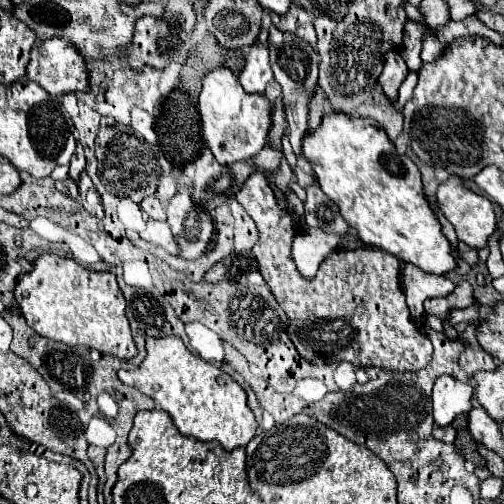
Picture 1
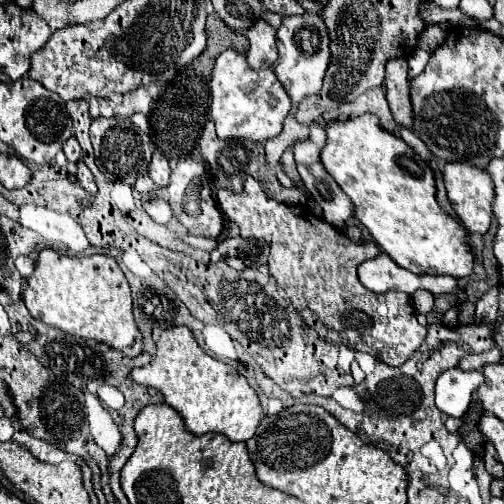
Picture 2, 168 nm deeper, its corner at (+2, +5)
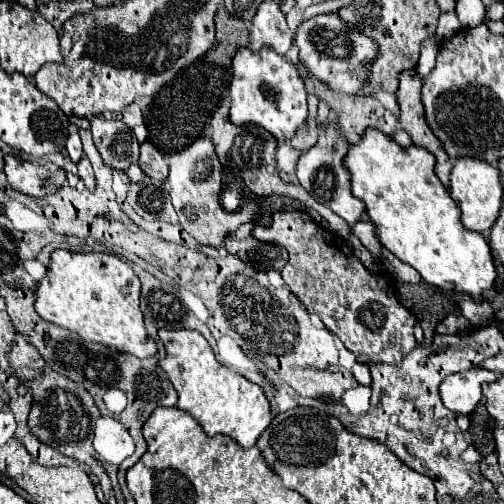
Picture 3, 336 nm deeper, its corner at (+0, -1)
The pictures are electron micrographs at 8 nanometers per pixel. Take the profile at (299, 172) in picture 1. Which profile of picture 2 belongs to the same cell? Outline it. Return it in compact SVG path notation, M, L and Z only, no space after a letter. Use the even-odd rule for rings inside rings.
M313 122L313 124L309 124L309 128L311 128L311 136L305 142L297 142L297 146L293 146L295 160L301 164L315 162L321 154L321 148L327 142L327 134L325 134L325 128L321 124Z

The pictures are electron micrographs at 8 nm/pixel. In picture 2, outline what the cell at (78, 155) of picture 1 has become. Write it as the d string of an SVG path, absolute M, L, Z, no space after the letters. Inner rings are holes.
M69 138L65 142L65 146L63 146L63 152L65 152L65 156L67 156L69 162L77 162L81 158L81 146L79 146L77 138Z

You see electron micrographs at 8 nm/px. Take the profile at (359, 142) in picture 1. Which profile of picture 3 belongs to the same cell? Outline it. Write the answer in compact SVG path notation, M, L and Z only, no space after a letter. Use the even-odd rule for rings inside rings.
M367 128L361 142L349 148L343 164L351 174L353 196L365 202L365 210L375 224L377 240L389 252L393 252L401 262L413 266L427 284L433 284L445 292L457 290L469 292L473 298L483 298L483 290L489 290L497 278L491 248L479 232L465 230L461 224L461 212L435 176L435 158L427 150L419 146L401 148L393 138L385 136L377 128Z

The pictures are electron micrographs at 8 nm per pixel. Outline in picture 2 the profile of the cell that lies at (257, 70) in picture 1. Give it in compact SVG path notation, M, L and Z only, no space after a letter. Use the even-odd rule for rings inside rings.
M259 18L247 30L247 38L251 44L247 52L247 60L251 68L261 68L263 64L273 66L277 60L277 28L273 28L269 22Z

